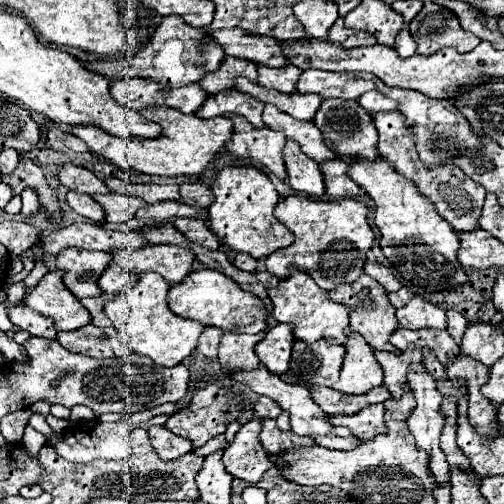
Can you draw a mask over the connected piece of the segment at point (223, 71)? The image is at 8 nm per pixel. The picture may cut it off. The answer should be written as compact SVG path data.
M226 57L224 63L212 71L212 75L206 75L200 85L208 95L216 95L224 89L232 89L236 77L246 77L248 81L256 83L258 81L258 67L252 61L236 59L236 57Z

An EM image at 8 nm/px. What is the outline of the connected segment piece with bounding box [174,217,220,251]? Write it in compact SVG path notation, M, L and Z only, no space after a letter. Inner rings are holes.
M190 217L190 219L176 219L174 227L190 241L196 245L202 245L206 249L220 249L220 241L216 239L216 235L212 235L212 231L208 229L204 219L198 217Z

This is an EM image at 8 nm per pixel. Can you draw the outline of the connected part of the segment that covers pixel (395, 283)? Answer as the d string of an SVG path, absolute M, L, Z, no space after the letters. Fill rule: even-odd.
M366 263L366 273L368 275L372 275L384 289L386 289L386 293L392 293L392 291L398 291L400 287L402 287L402 283L392 275L392 271L390 269L386 269L384 265L380 265L380 263Z

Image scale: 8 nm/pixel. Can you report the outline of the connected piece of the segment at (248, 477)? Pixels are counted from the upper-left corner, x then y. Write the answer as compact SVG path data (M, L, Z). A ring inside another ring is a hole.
M252 419L240 427L234 443L224 451L224 467L232 477L248 483L258 483L262 473L274 467L268 451L262 447L258 435L262 431L262 419Z

